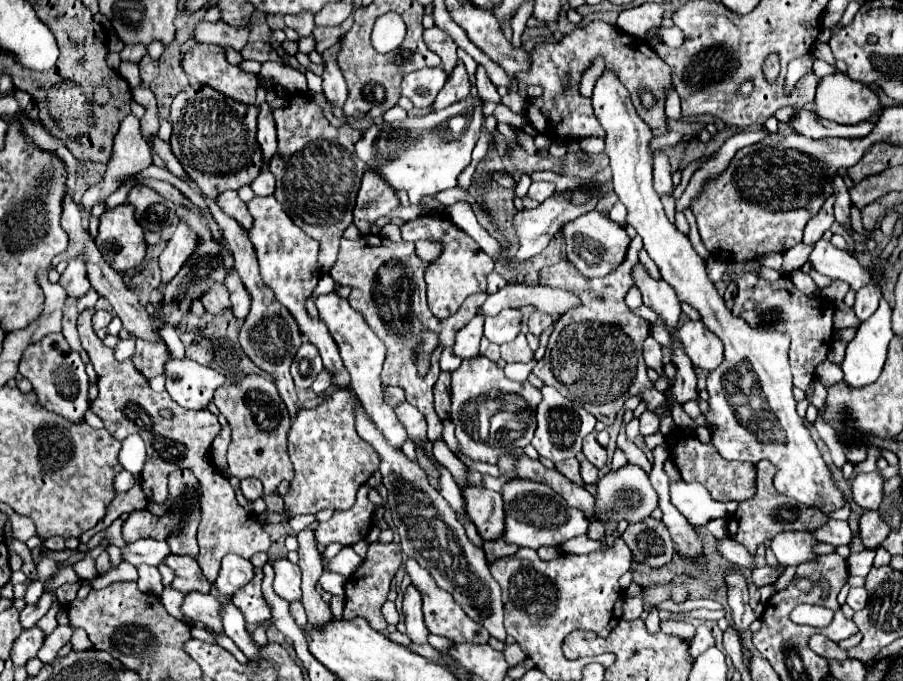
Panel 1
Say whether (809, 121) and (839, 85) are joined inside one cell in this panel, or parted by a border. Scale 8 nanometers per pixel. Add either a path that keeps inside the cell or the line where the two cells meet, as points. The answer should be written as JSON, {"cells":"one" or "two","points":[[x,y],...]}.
{"cells":"two","points":[[812,108],[815,114],[818,114],[821,118],[826,118],[839,124],[855,125],[863,123],[865,120],[879,117]]}

